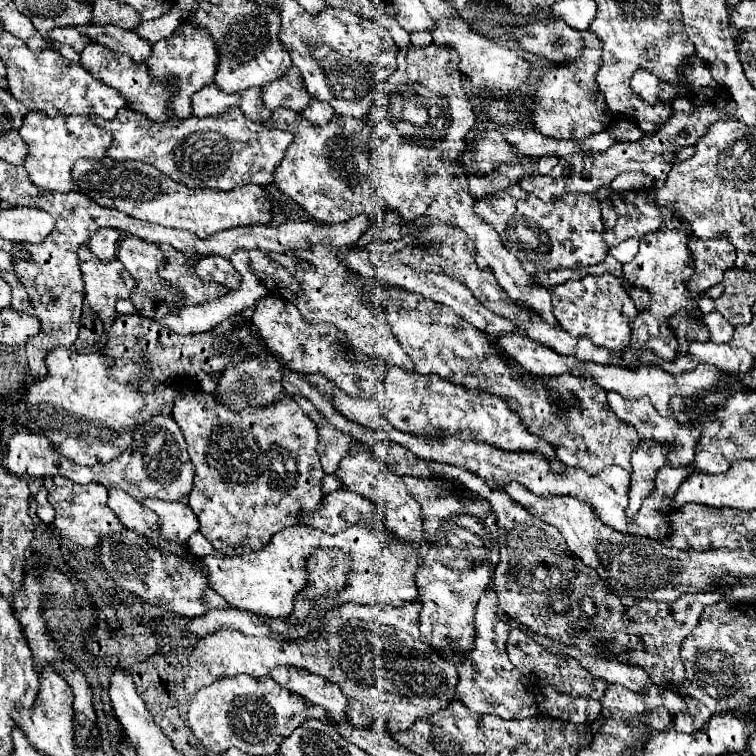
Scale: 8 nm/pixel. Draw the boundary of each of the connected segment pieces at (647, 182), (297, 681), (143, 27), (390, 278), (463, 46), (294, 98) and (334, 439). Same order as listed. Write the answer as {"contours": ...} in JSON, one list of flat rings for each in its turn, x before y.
{"contours":[[[626,172,626,174,620,174,618,178,614,178,610,186,616,192,622,192,622,190,642,190,642,188,654,186,654,178,650,178,648,174,642,174,642,172]],[[274,668,270,672,270,678,282,684,284,688,300,694,310,704,322,706,334,722,338,724,348,722,346,718,348,702,344,700,344,694,336,684,330,684,320,676,314,676,298,668]],[[174,6,170,12,166,12,164,16,156,18,156,20,148,20,148,22,142,22,136,32,150,40,152,44,158,42,158,40,167,39,176,31,176,28,182,24,182,8,180,6]],[[368,248,364,250,350,250,348,254,342,254,340,260,344,260,348,264,348,268,352,268,352,272,360,272,362,276,366,278,378,278,382,282,388,282,390,286,398,286,398,288,404,288,406,292,414,292,414,294,420,294,428,300,434,300,438,304,444,304,448,308,452,308,462,320,466,320,468,324,472,324,474,328,478,328,480,332,486,334,488,342,500,352,500,356,504,356,504,350,500,348,496,336,502,336,502,334,508,334,508,332,518,332,518,326,508,320,508,318,502,318,494,312,490,312,488,308,484,308,468,288,464,288,462,282,458,282,456,278,450,278,450,276,444,276,444,274,434,274,434,272,418,272,406,264,402,264,398,258,394,256,388,256,388,254,380,254,380,252,372,252]],[[446,6,446,16,442,16,438,20,438,26,432,30,432,36,434,36,436,46,450,46,458,52,460,72,464,76,468,76,476,88,496,86,496,88,520,92,522,86,528,86,528,74,532,70,530,64,524,62,516,52,506,50,498,44,492,44,486,36,482,36,478,32,472,32,472,28,460,16,452,16,454,12,456,12,454,8]],[[290,68,284,74,284,78,278,78,274,82,266,84,262,88,262,100,264,100,264,106,270,110,284,106,294,112,302,112,310,102,310,94,304,88,300,70]],[[294,398,304,414,308,418,312,418,318,426,318,432,320,432,320,442,318,442,318,456,320,456,320,462,322,462,322,468,326,474,334,474,334,470,338,468,340,460,344,456,348,456,348,452,354,448,354,446,362,446,364,450,368,450,368,454,372,454,374,458,378,458,374,454,372,448,368,448,368,444,362,444,358,442,356,438,340,432,338,428,334,428,332,424,328,424,328,420,324,420,324,416,320,416,320,412,316,412,316,408,312,408,312,402,306,400,306,398]]]}

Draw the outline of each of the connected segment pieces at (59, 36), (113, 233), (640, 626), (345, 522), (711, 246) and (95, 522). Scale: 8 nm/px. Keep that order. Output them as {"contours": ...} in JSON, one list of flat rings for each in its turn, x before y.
{"contours":[[[54,28,54,30,50,32,50,36,52,36,54,40,58,40,58,42,62,42,62,44,72,46,78,54,80,54,80,52,86,48,86,44,90,42,88,36,82,36,76,28]],[[100,228,100,232,96,232,88,246,92,250,92,254,96,254,100,260,112,260,116,258,116,248,118,248,118,242,122,240,122,234,120,230,116,228]],[[696,592,680,596,678,600,666,604,666,602,654,602,654,600,640,600,638,604,630,606,624,616,626,628,634,628,630,632,630,652,632,652,632,666,644,668,648,676,652,676,652,682,666,688,670,686,674,692,679,692,685,680,685,668,680,660,680,646,686,636,692,634,696,628,700,614,706,606,722,602,724,596,720,592]],[[336,490,322,498,322,506,312,514,302,514,300,524,322,530,326,534,338,534,344,528,360,524,364,518,370,518,376,512,372,500,358,496,356,492]],[[690,236,688,248,694,256,694,276,688,282,688,290,694,298,698,298,706,288,722,282,726,268,734,266,734,246,728,238,710,238,702,240]],[[54,476,52,478,52,486,48,488,48,500,56,510,56,520,52,524,52,528,48,528,48,532,56,534,56,536,66,536,72,542,78,542,82,546,94,546,100,544,102,538,114,534,114,532,122,532,126,530,120,520,116,518,116,514,110,510,108,506,108,490,102,484,76,484,68,478,62,476]]]}

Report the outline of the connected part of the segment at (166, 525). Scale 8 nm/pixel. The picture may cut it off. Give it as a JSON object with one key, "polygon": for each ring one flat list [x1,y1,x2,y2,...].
{"polygon":[[146,498,142,505,158,514,158,520,162,524,160,530,164,532,162,536,166,536,170,542,184,544,194,532,200,530,200,522,186,502,164,502,156,498]]}

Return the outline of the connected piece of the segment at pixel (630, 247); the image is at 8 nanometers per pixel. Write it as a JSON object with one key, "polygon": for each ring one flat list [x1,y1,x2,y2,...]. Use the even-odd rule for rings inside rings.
{"polygon":[[626,240,620,242,616,248,610,250,610,254,618,260,618,262,630,262,638,252,638,242,636,240]]}

